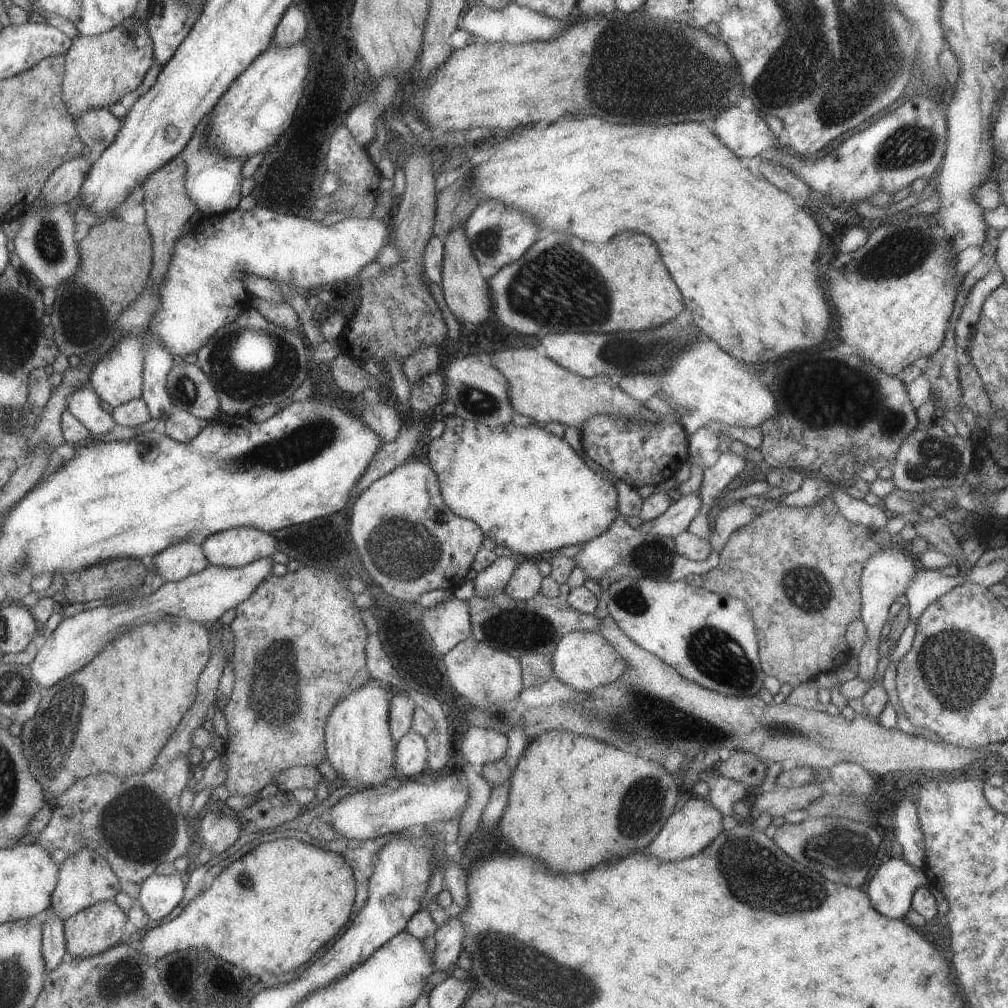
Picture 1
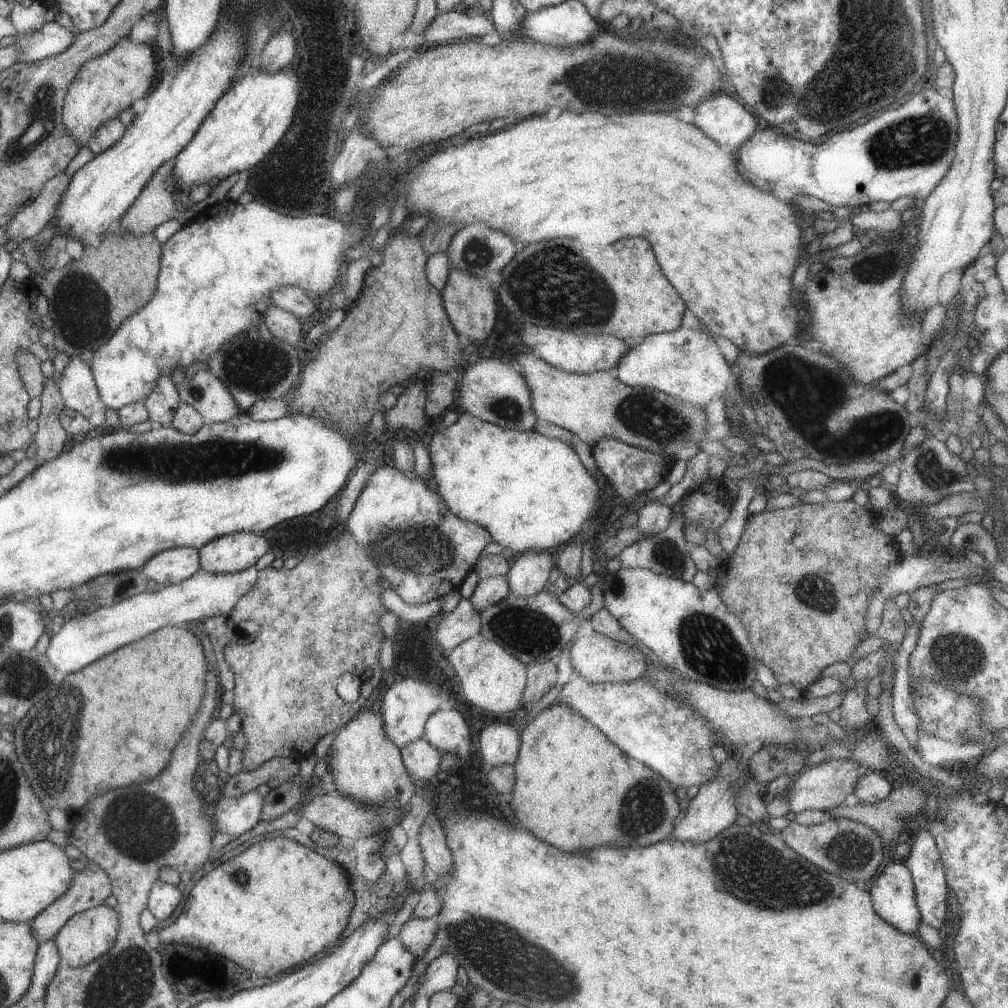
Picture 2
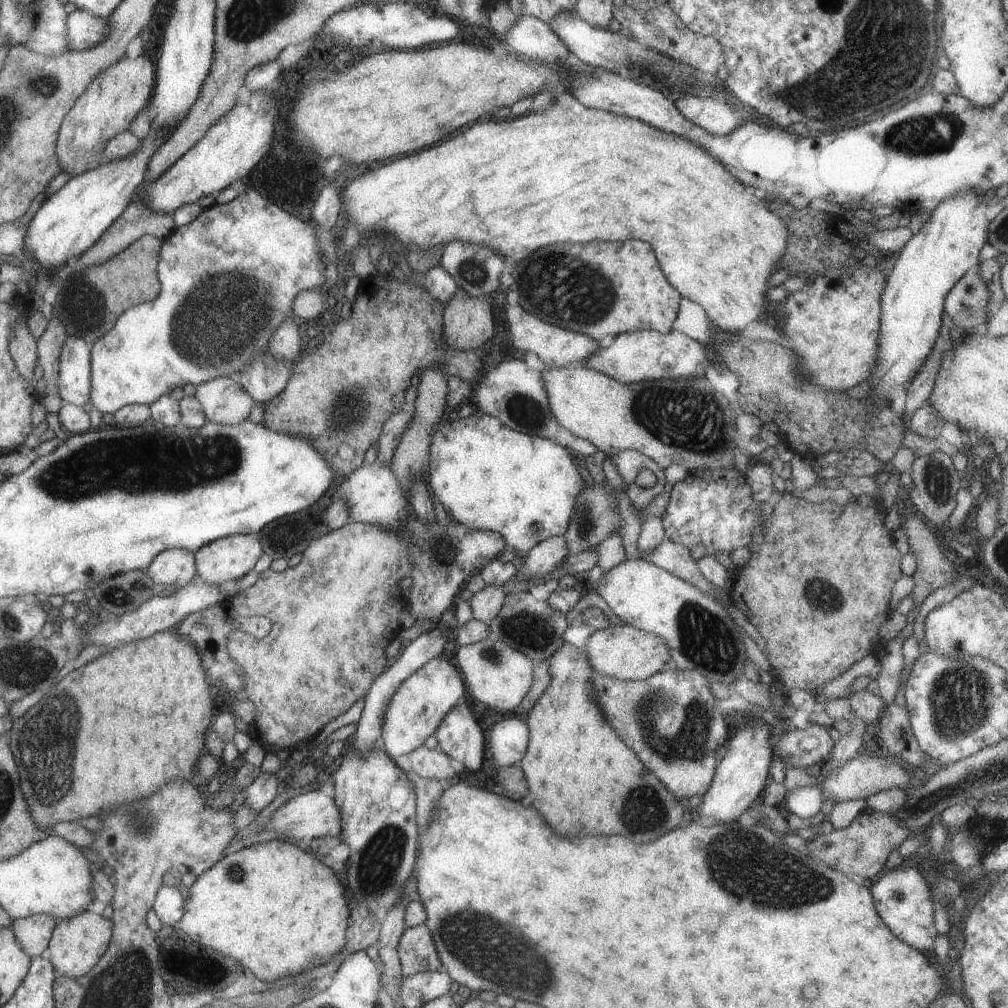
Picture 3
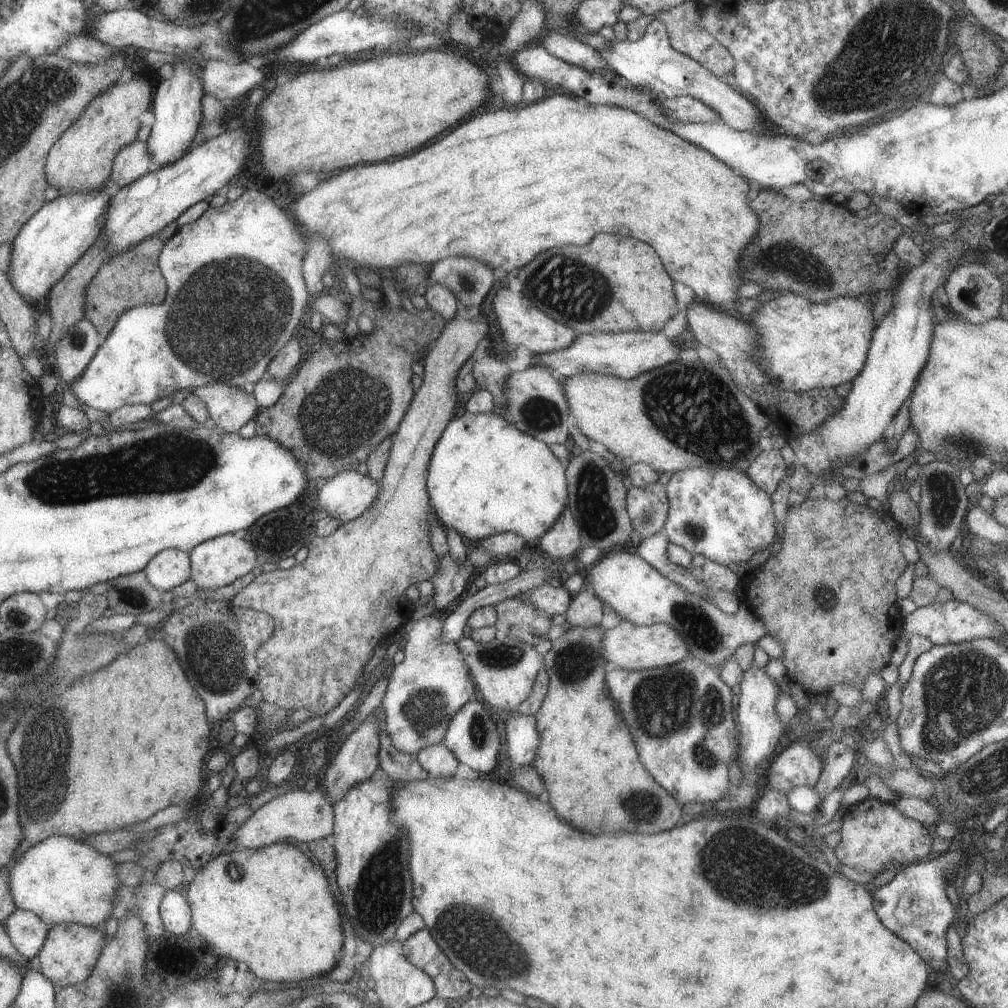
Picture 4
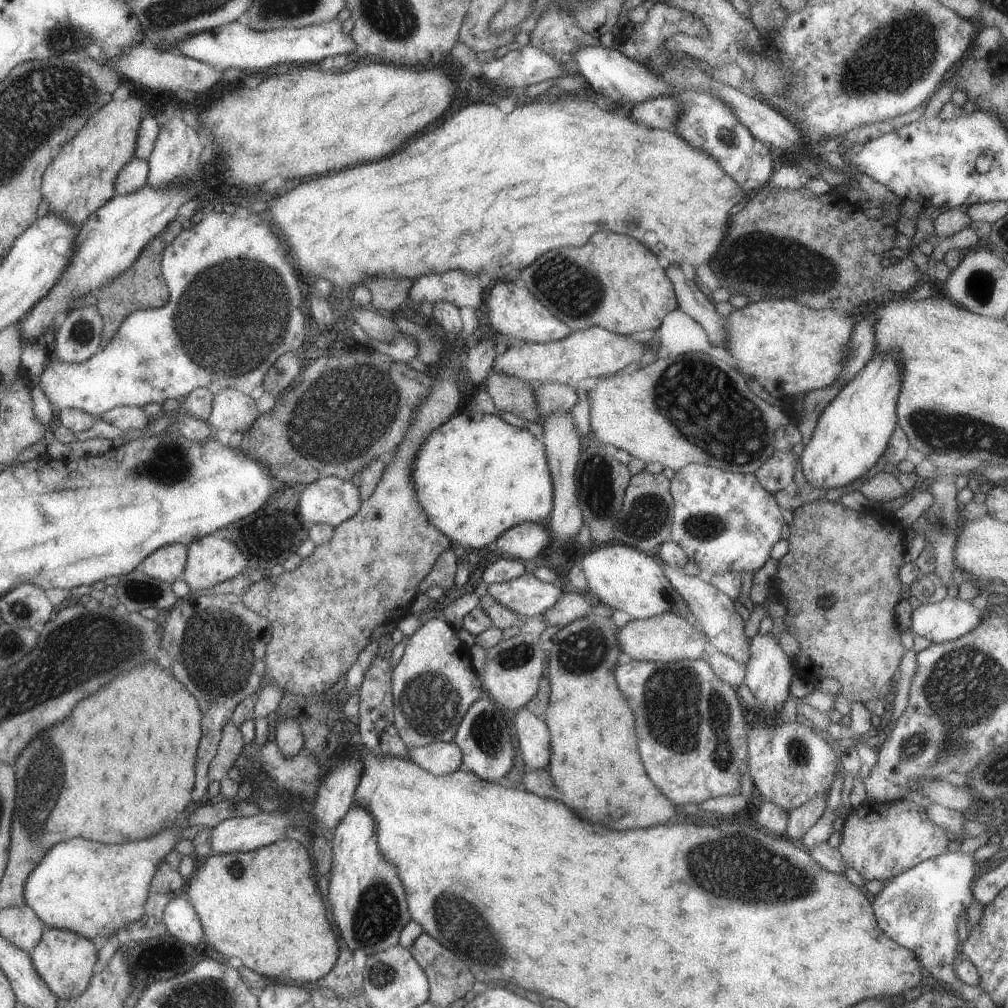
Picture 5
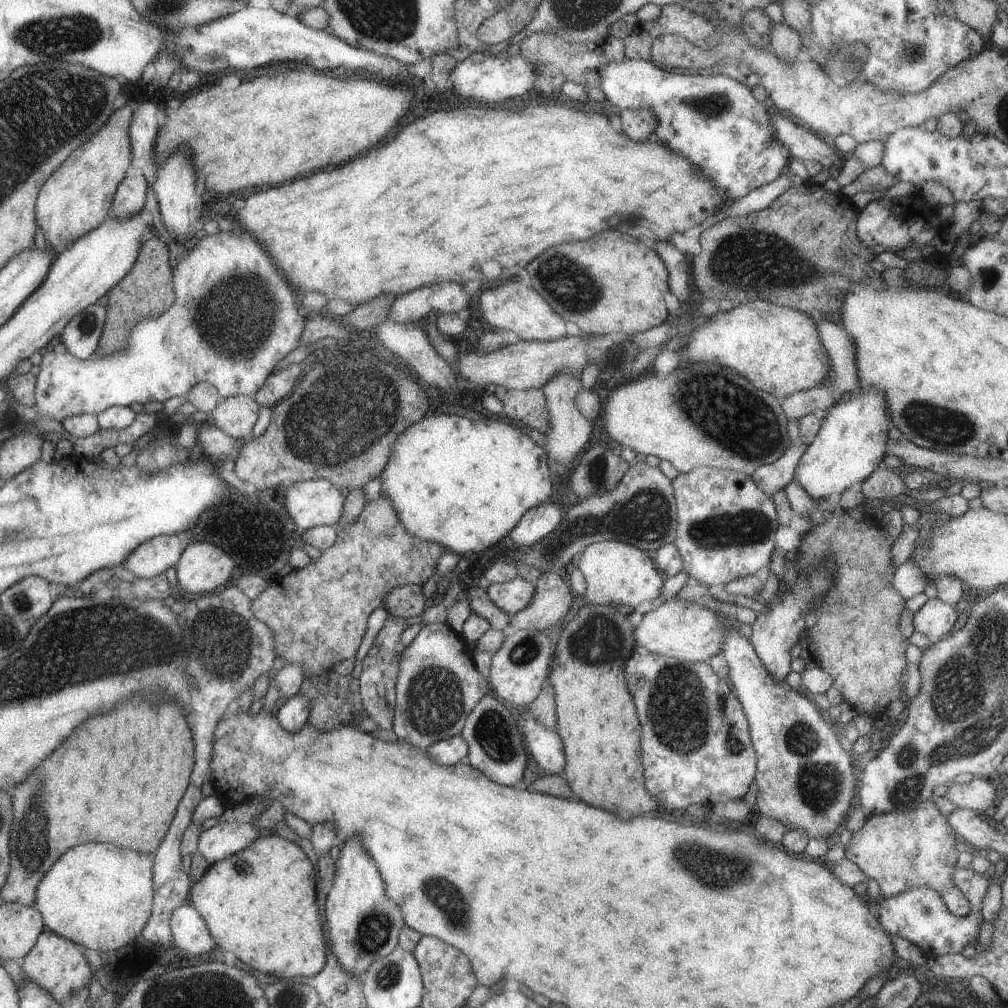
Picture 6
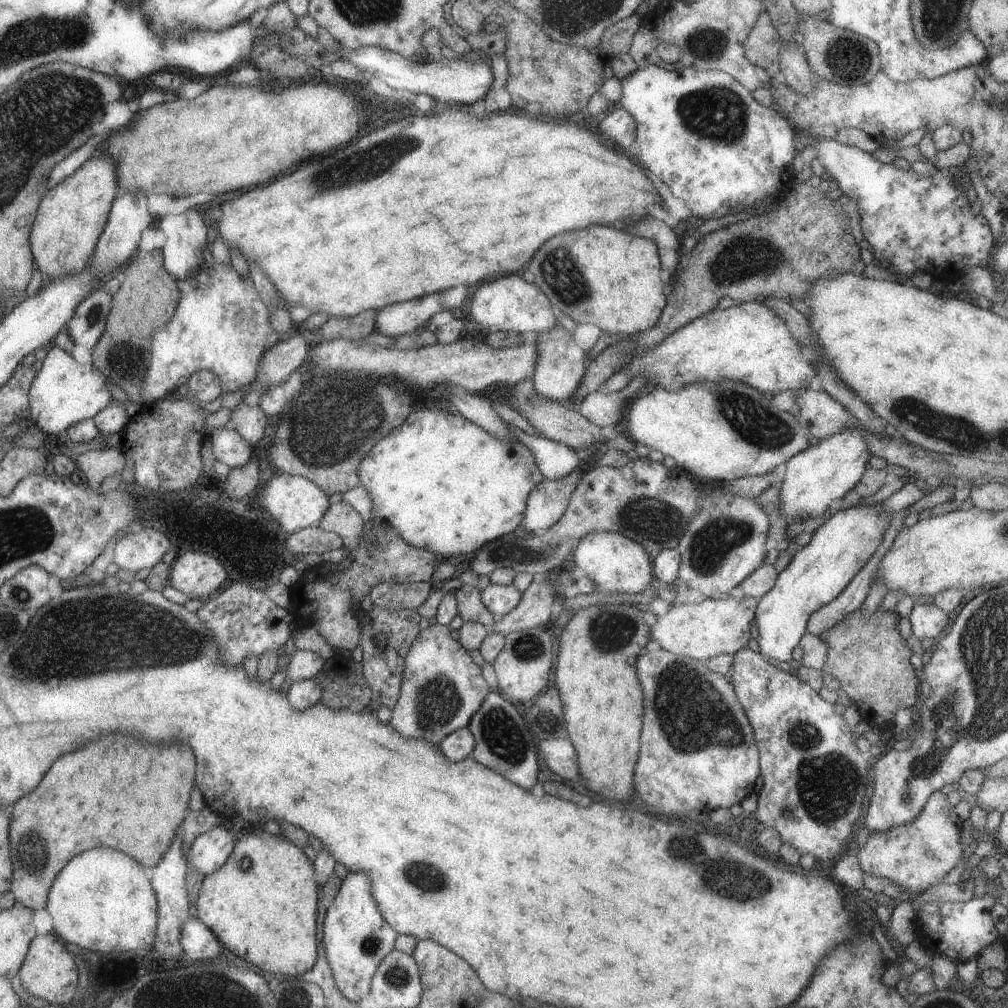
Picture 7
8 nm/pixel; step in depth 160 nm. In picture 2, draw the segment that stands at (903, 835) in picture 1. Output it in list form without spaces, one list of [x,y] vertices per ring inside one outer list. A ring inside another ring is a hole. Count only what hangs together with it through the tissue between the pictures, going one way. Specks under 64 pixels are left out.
[[[921,828],[921,832],[917,832],[913,836],[910,850],[911,852],[908,852],[902,861],[910,870],[912,876],[920,920],[927,926],[939,930],[943,926],[945,912],[947,912],[947,908],[945,908],[945,904],[947,904],[947,886],[945,886],[943,866],[941,866],[940,854],[938,853],[936,842],[927,830]]]

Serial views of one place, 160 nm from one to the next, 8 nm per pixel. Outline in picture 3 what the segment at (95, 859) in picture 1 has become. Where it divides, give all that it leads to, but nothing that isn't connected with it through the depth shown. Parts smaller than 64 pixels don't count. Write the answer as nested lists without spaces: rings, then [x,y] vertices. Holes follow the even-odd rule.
[[[46,914],[19,917],[9,926],[15,934],[19,948],[31,958],[45,955],[57,920]]]

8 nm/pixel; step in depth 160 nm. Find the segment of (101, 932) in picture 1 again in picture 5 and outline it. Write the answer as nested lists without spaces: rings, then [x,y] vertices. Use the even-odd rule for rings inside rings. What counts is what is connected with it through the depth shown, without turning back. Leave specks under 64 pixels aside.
[[[43,928],[39,942],[28,955],[36,973],[59,1000],[79,996],[96,971],[97,955],[91,940],[63,929]]]

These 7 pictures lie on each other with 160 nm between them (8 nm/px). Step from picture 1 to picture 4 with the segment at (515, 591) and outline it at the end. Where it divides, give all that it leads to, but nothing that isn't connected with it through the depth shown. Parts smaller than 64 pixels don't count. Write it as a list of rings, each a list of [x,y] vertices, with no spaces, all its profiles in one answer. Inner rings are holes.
[[[567,506],[563,508],[563,514],[557,518],[535,543],[549,554],[549,556],[559,559],[575,556],[580,550],[580,534],[571,512]]]

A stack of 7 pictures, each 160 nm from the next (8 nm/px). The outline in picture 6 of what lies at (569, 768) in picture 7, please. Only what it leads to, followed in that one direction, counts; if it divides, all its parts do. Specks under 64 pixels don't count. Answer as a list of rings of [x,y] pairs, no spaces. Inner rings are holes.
[[[529,713],[519,714],[519,724],[526,752],[543,770],[559,774],[565,764],[559,736],[541,726]]]

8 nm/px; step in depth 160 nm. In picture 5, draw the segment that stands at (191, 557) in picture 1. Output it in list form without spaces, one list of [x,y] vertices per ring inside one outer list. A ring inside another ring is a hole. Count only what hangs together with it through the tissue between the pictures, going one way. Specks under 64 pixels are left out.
[[[173,543],[153,550],[150,555],[142,558],[136,569],[154,579],[171,584],[181,579],[186,561],[186,546]]]

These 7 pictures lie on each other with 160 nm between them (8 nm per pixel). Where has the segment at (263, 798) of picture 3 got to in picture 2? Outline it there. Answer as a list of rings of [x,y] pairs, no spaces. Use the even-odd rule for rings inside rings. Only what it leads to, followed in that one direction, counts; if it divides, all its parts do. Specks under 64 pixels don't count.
[[[257,789],[235,798],[221,796],[211,817],[216,832],[229,834],[232,838],[255,826],[260,820],[262,797]]]

